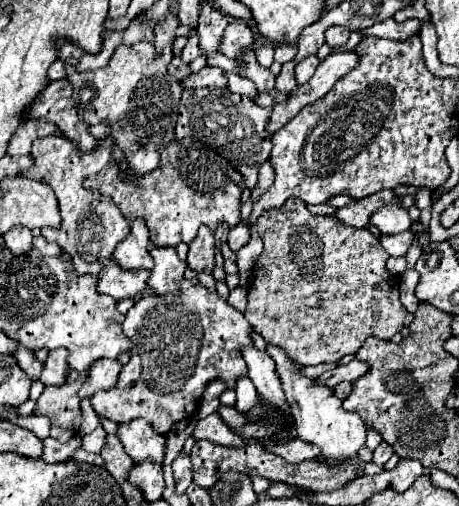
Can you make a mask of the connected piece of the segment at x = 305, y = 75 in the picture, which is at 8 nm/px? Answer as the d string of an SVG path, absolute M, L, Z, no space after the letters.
M307 56L305 60L301 60L299 64L297 64L297 68L295 68L295 80L297 80L297 84L303 84L303 82L307 82L313 74L315 74L315 68L319 66L319 58L317 56Z

